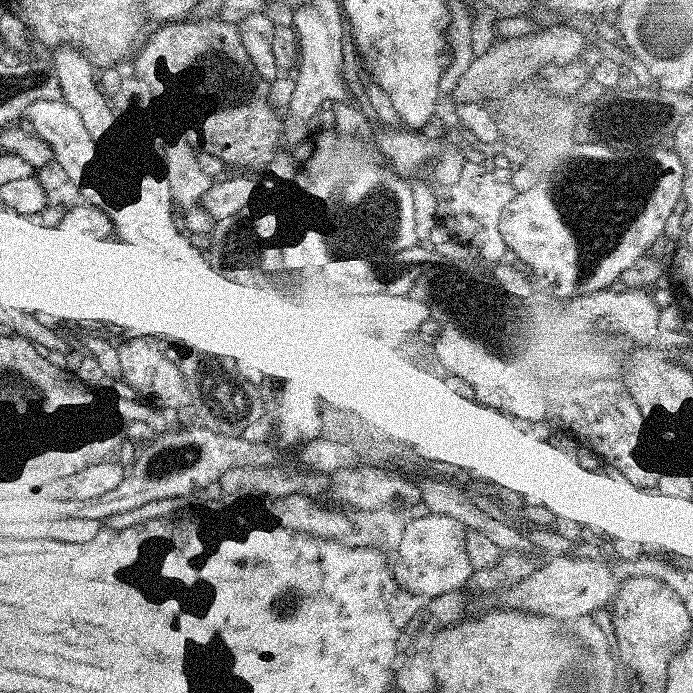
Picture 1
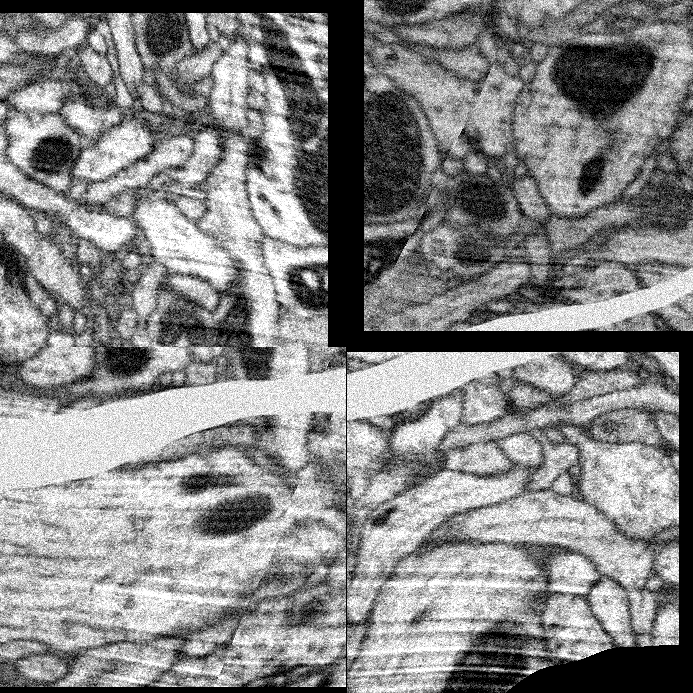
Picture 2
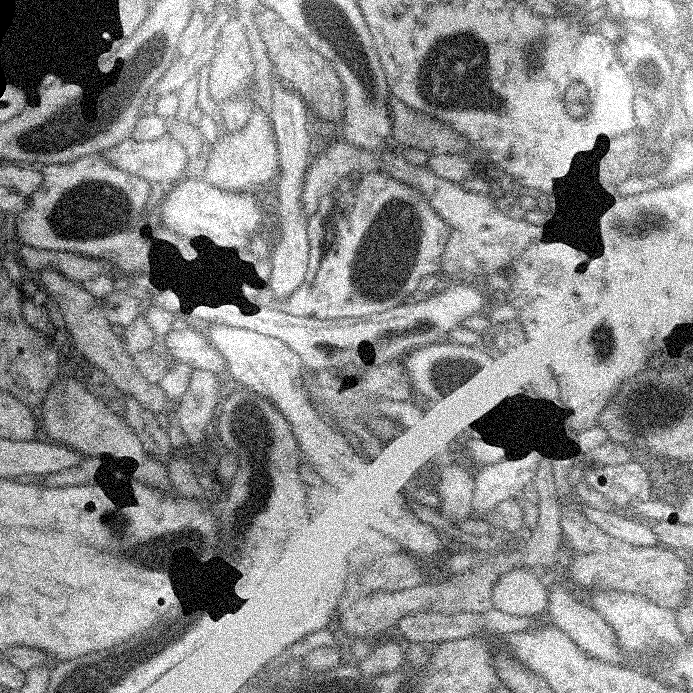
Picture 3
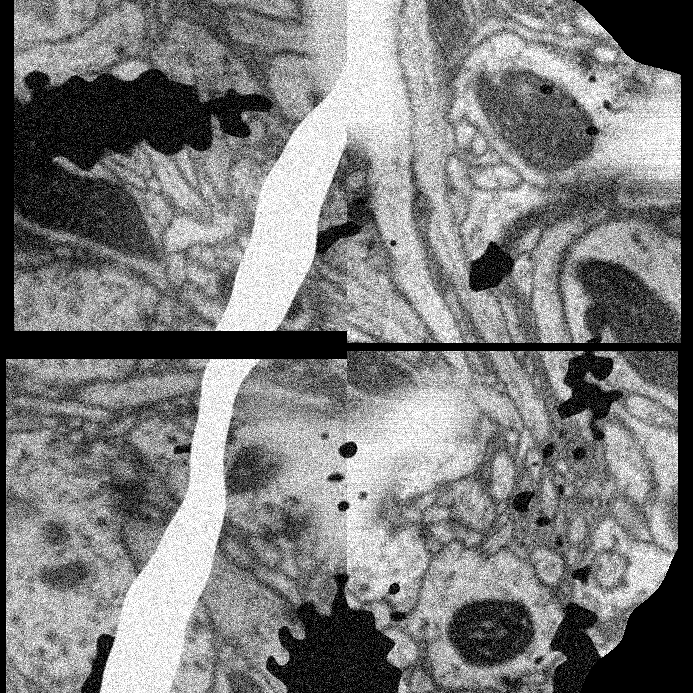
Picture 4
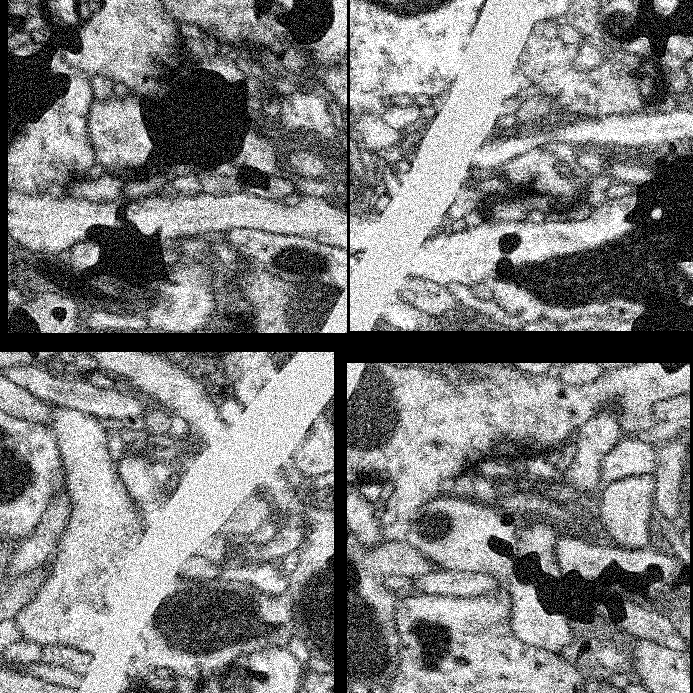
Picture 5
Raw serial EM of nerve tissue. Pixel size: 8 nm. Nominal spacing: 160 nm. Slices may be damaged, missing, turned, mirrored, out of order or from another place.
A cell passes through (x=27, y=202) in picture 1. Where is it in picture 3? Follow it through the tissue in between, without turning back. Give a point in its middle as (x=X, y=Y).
(x=28, y=181)

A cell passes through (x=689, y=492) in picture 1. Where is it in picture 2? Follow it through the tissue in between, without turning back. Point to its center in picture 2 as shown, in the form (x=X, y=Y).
(x=668, y=423)

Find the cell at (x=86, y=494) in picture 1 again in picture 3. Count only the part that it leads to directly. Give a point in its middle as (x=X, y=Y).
(x=71, y=415)

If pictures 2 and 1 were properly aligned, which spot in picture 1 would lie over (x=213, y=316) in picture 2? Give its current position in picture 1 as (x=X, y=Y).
(x=250, y=394)

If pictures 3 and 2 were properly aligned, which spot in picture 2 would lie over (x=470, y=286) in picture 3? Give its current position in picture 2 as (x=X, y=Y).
(x=481, y=148)

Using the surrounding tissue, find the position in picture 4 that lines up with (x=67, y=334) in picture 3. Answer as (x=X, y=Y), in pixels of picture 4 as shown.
(x=563, y=520)

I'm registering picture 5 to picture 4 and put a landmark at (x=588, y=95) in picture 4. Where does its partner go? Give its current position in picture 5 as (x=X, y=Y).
(x=177, y=673)

